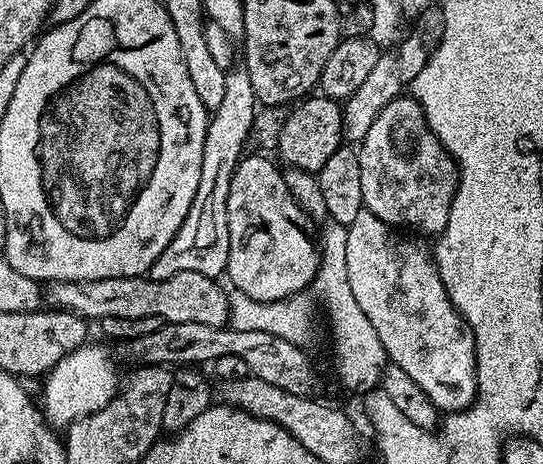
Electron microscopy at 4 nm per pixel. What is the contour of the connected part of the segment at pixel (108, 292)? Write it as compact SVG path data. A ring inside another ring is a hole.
M180 272L159 282L149 276L52 282L45 287L44 298L51 307L70 310L87 320L101 320L108 316L160 316L163 322L224 326L230 320L230 300L227 291L222 291L222 284L200 272Z

